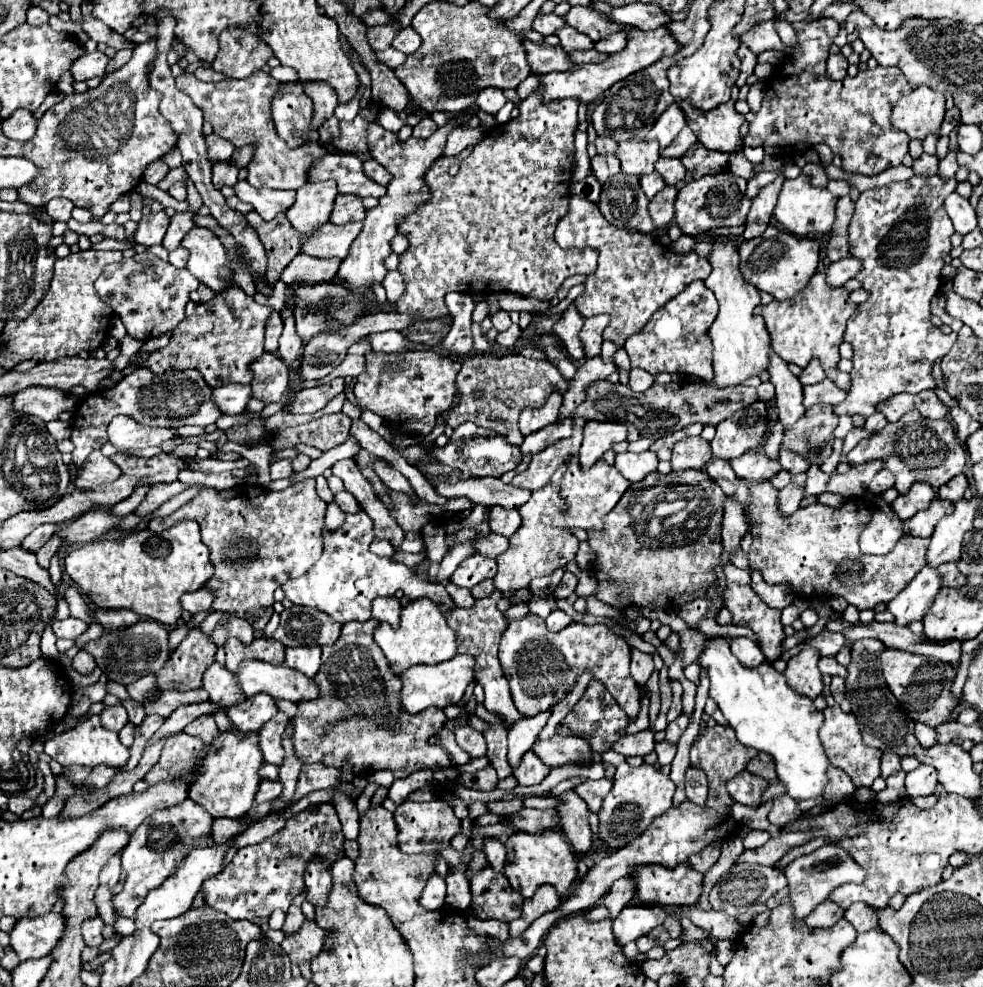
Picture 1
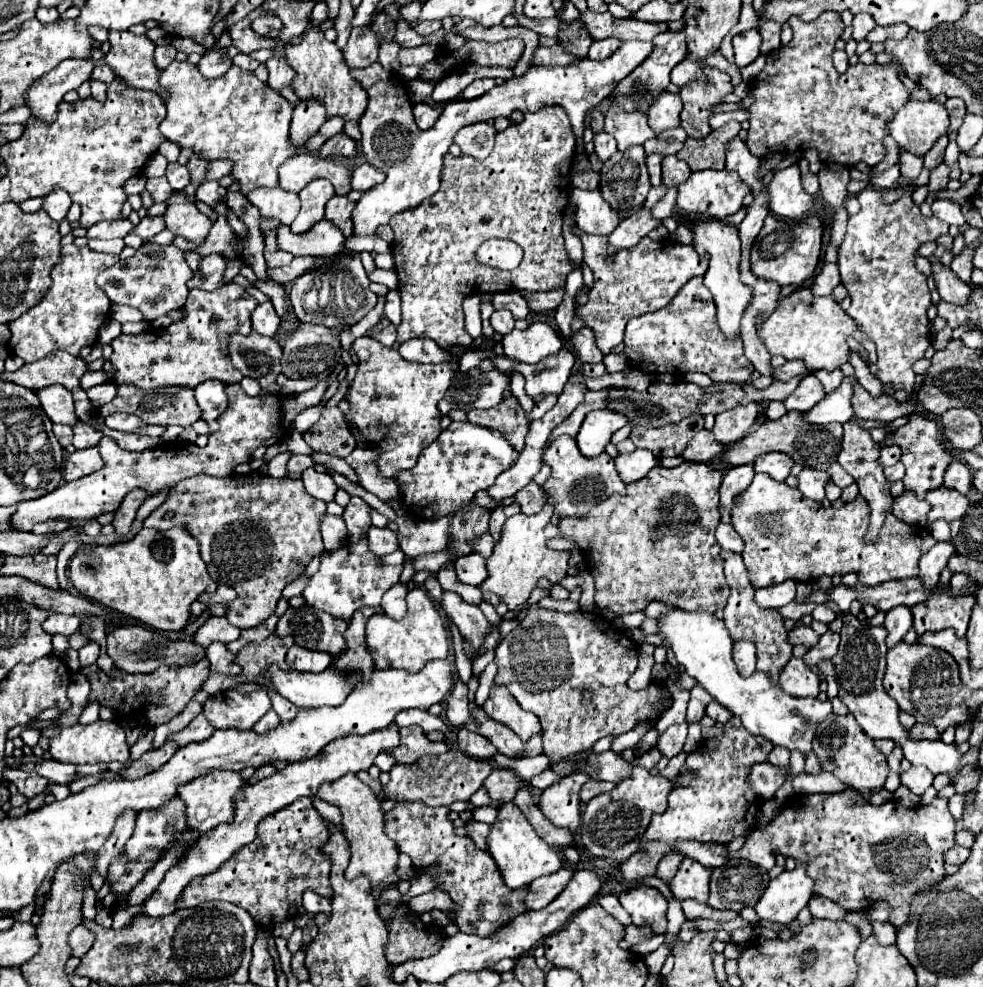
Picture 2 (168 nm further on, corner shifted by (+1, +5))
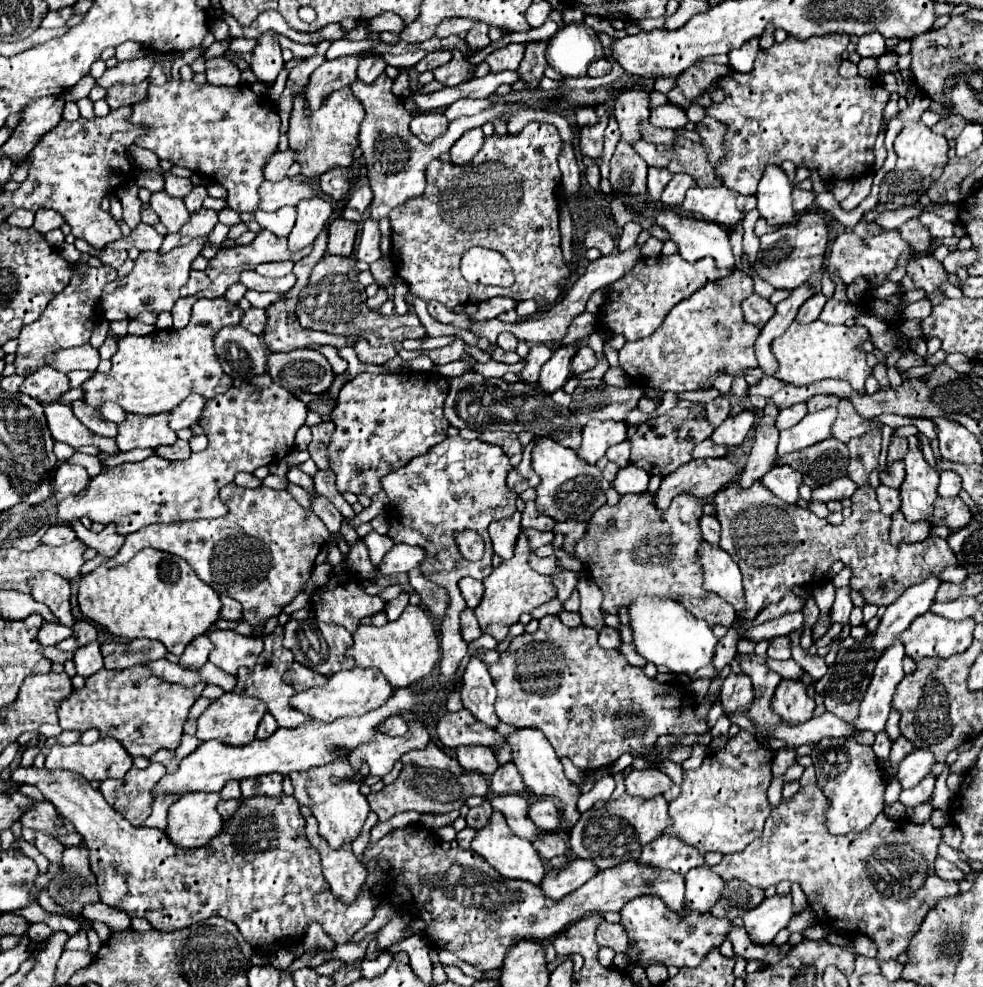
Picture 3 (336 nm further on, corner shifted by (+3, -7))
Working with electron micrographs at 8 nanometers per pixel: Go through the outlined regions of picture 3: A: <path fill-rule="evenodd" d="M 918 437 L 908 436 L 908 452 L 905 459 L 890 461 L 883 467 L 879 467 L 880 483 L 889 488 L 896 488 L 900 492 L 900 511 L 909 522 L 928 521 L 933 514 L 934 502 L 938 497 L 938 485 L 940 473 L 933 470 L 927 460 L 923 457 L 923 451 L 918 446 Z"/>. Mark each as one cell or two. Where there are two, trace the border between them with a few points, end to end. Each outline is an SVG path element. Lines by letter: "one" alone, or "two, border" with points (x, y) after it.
A: two, border (903, 460), (905, 475), (898, 488)

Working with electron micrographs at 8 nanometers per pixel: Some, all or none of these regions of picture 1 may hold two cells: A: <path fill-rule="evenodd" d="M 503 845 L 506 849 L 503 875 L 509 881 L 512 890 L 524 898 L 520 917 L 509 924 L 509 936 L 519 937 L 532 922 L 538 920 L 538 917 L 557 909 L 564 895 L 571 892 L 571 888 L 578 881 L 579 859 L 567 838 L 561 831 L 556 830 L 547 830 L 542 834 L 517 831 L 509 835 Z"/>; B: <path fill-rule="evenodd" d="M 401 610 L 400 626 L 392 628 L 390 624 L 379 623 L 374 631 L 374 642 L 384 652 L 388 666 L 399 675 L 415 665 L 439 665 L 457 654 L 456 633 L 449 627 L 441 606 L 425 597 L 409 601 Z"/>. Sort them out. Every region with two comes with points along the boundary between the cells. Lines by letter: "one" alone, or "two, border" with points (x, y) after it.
A: two, border (563, 895), (551, 884), (543, 883), (531, 896), (524, 898)
B: one

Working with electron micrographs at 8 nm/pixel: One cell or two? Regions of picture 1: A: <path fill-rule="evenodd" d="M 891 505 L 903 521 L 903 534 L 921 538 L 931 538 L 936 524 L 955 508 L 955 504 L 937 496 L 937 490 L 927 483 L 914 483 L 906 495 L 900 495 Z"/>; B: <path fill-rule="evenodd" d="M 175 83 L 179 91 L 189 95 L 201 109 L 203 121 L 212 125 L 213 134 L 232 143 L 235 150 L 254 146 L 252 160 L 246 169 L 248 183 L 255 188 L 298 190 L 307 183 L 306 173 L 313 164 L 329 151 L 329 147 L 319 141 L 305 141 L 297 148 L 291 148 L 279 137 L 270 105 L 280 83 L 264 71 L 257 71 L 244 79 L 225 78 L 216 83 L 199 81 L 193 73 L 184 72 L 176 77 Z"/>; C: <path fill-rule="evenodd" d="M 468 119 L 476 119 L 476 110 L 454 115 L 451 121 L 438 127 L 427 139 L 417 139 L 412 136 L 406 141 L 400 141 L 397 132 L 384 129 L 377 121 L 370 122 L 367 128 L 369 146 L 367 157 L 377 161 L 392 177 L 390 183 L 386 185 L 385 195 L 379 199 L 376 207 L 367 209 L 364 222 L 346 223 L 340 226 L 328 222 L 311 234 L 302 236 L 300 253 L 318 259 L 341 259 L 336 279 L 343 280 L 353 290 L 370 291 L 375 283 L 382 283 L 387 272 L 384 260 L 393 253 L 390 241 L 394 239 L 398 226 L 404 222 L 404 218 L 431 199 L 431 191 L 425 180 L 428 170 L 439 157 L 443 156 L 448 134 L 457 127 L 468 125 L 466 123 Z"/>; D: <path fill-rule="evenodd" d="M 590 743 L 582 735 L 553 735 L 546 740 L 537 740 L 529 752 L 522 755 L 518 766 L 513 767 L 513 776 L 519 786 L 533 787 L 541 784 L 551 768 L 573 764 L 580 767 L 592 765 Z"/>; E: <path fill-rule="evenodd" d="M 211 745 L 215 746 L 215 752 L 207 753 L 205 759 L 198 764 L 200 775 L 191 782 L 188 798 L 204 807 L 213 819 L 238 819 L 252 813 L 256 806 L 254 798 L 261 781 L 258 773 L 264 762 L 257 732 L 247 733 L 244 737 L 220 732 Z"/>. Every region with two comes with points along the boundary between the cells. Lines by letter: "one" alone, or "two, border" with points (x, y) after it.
A: two, border (936, 496), (932, 498), (926, 508), (919, 510), (903, 521)
B: one
C: two, border (363, 222), (361, 231), (353, 239), (343, 260)
D: two, border (530, 750), (543, 763), (551, 767)
E: one

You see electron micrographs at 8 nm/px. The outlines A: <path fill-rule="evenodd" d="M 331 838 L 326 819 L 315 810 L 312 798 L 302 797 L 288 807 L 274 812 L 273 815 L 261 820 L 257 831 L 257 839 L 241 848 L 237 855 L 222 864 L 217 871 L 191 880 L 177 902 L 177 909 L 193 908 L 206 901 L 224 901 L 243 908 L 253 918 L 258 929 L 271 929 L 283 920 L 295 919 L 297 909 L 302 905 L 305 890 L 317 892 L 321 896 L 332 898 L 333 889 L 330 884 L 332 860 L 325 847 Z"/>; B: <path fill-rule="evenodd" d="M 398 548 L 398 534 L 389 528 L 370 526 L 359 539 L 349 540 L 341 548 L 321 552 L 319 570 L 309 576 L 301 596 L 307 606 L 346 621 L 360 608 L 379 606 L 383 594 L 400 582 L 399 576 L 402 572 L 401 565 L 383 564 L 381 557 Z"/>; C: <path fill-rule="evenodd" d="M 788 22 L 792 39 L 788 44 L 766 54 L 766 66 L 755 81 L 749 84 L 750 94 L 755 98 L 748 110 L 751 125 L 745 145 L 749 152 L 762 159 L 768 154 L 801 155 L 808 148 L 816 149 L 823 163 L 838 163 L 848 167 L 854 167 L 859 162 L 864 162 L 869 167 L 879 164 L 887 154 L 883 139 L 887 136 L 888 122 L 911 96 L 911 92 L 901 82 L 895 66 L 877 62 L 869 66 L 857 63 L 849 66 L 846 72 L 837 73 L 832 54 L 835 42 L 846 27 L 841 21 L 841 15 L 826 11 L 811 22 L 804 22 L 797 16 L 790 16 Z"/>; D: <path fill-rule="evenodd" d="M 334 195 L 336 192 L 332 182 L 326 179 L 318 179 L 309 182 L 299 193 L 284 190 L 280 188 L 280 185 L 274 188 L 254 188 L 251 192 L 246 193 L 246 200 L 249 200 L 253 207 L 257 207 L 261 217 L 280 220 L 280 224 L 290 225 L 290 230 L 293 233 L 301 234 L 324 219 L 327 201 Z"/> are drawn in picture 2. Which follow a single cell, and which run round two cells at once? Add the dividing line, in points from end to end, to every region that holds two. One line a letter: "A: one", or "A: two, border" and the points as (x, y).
A: one
B: two, border (366, 532), (368, 548), (380, 557)
C: one
D: two, border (298, 193), (299, 208), (290, 225)

